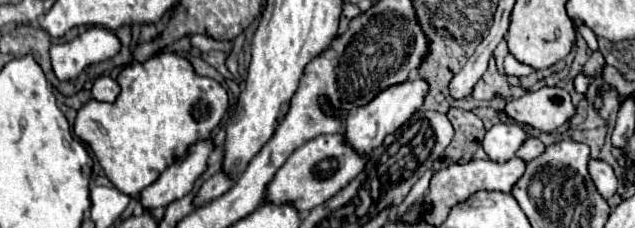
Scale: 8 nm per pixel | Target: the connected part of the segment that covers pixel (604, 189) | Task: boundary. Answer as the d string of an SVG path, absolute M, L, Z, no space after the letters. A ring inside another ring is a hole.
M590 160L588 162L588 172L598 188L598 192L604 196L604 198L610 198L616 194L616 188L618 188L618 178L612 170L610 164L606 164L604 160Z

